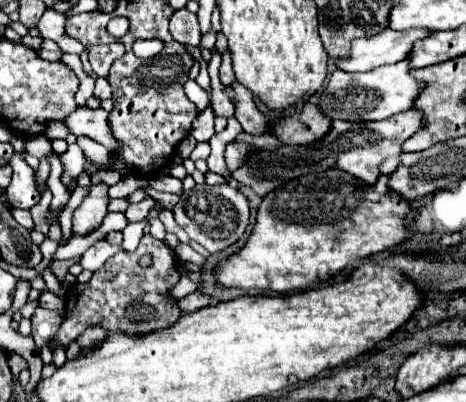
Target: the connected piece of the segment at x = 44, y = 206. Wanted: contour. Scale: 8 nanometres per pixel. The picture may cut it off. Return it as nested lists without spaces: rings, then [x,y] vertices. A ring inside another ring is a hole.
[[[46,187],[41,196],[41,199],[37,205],[30,209],[34,221],[34,229],[46,235],[49,230],[49,226],[46,223],[45,216],[49,210],[49,206],[52,200],[52,194]]]

